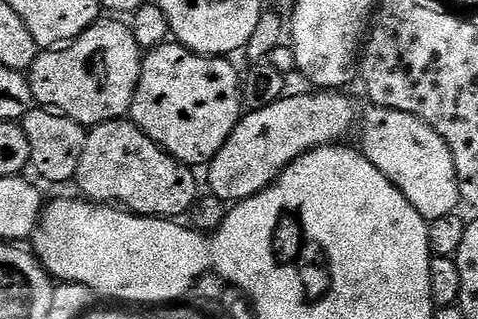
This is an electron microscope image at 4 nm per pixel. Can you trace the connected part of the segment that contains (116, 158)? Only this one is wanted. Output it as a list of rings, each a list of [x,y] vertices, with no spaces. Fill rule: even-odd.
[[[122,118],[88,129],[75,184],[81,187],[82,197],[106,206],[120,206],[135,216],[181,218],[199,200],[193,172],[190,165],[164,152],[132,119]]]

